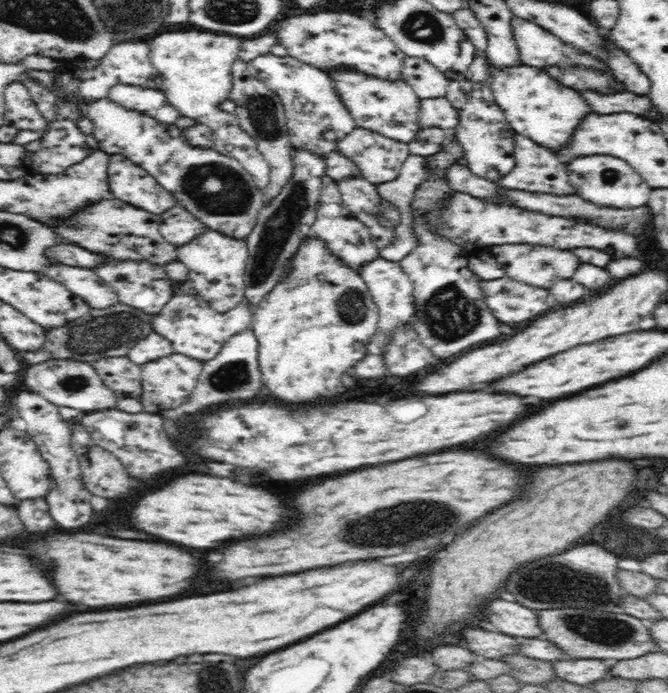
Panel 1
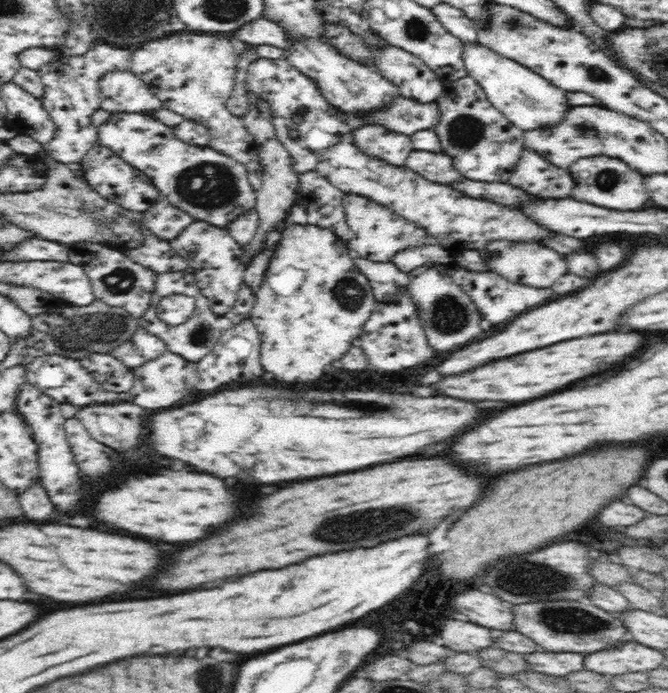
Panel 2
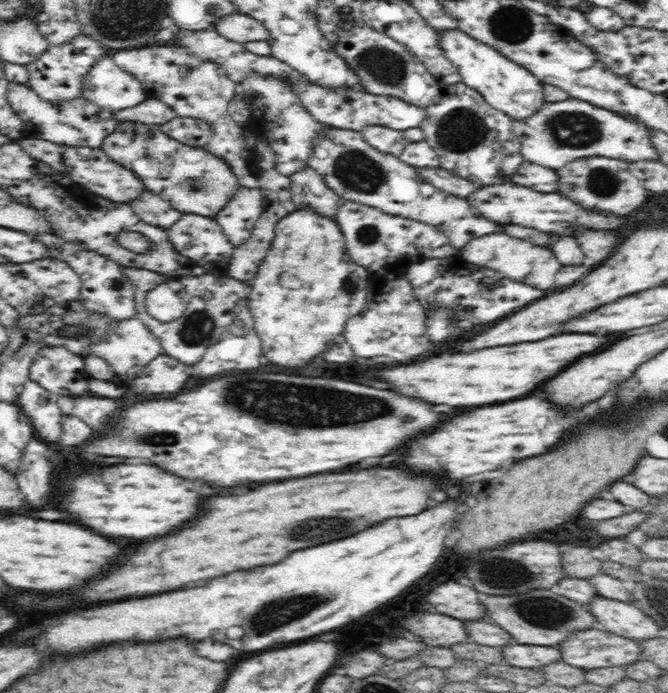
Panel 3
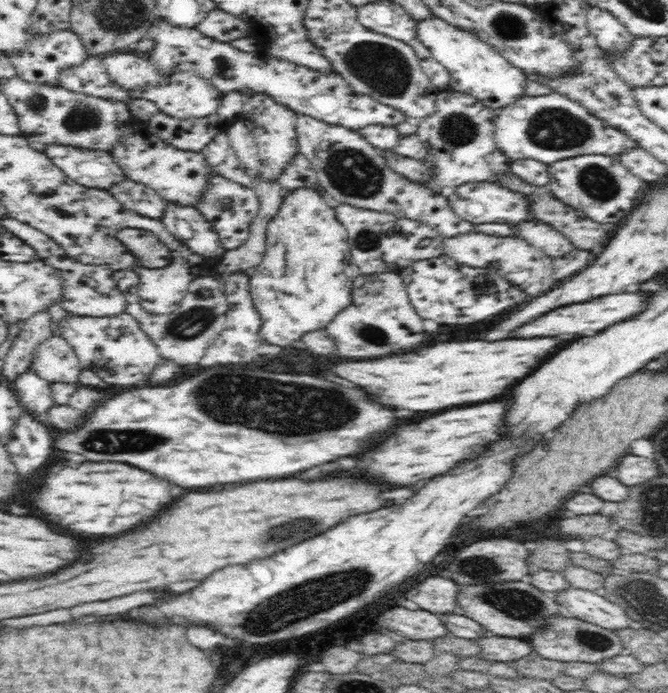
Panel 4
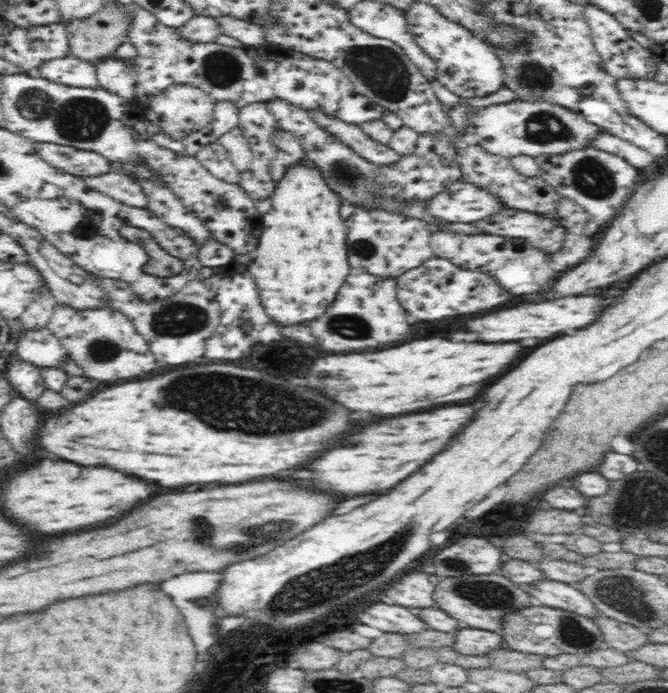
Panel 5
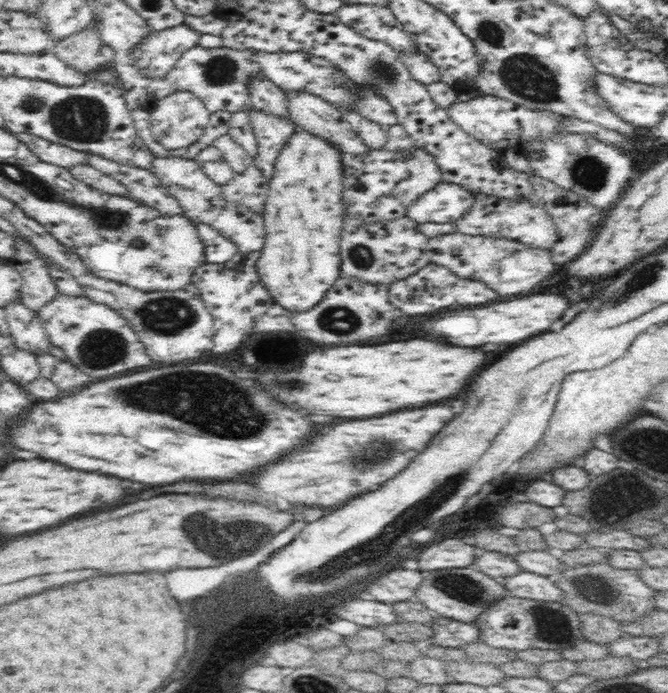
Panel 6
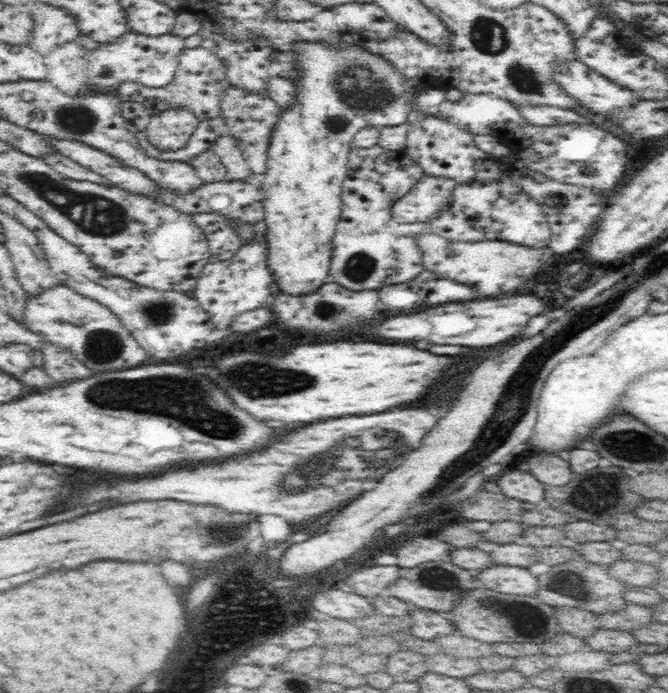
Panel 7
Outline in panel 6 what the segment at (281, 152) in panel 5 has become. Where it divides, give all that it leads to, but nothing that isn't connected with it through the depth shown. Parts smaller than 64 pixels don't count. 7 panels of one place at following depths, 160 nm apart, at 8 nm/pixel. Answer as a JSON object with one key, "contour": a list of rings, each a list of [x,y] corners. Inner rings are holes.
{"contour":[[[252,105],[244,106],[244,110],[249,111],[252,116],[251,126],[255,129],[257,140],[257,155],[250,159],[251,169],[260,168],[257,171],[270,178],[274,172],[276,154],[284,148],[286,141],[296,131],[296,125],[291,119],[265,113],[252,108]]]}

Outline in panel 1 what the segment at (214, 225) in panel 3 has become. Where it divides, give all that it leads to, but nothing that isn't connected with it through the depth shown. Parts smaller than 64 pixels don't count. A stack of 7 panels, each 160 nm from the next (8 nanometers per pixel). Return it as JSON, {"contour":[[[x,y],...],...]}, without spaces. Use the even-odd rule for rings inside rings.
{"contour":[[[206,230],[204,234],[200,234],[198,238],[194,238],[189,243],[176,247],[178,261],[188,266],[189,280],[193,282],[197,294],[205,300],[206,304],[212,307],[216,312],[226,312],[234,308],[242,299],[245,299],[245,272],[249,252],[245,240],[238,240],[224,233],[214,232],[214,230]]]}

